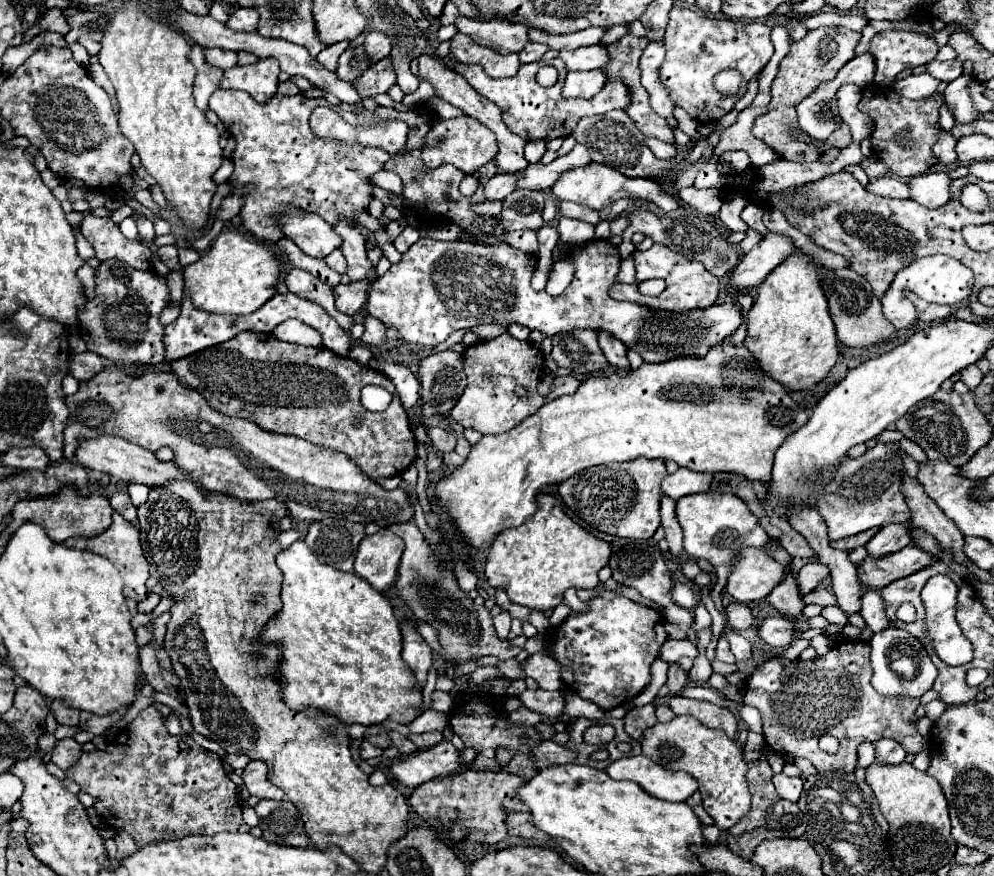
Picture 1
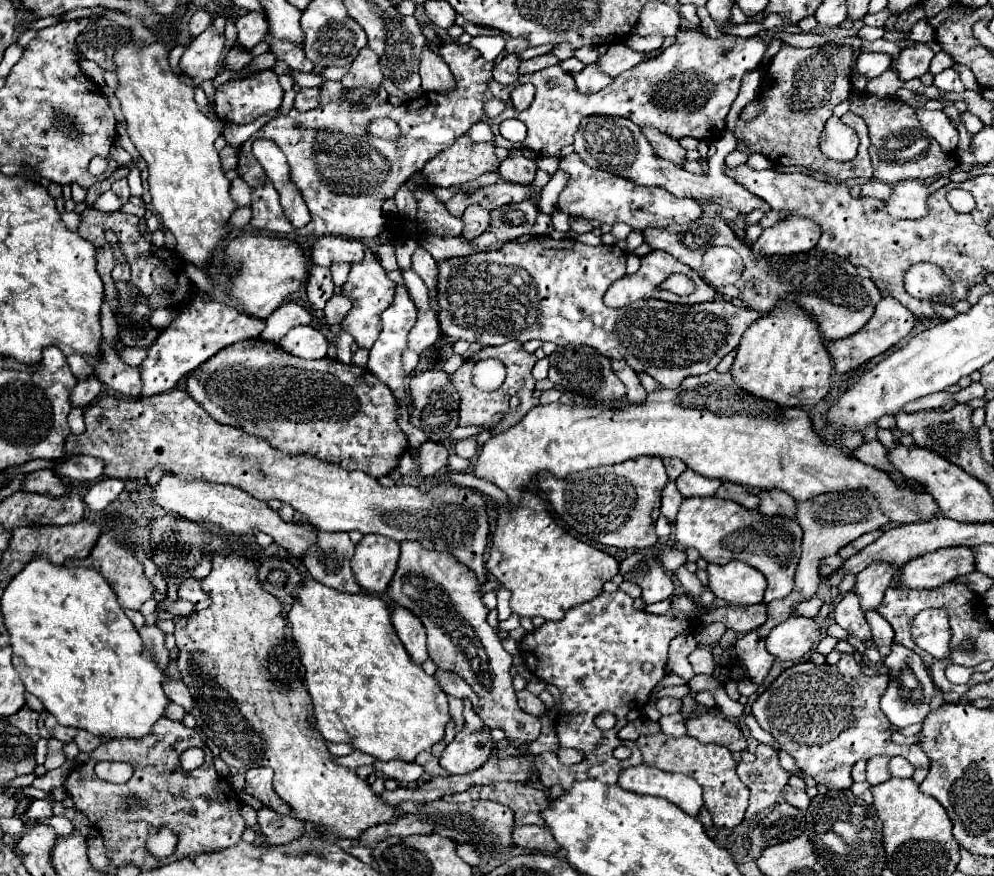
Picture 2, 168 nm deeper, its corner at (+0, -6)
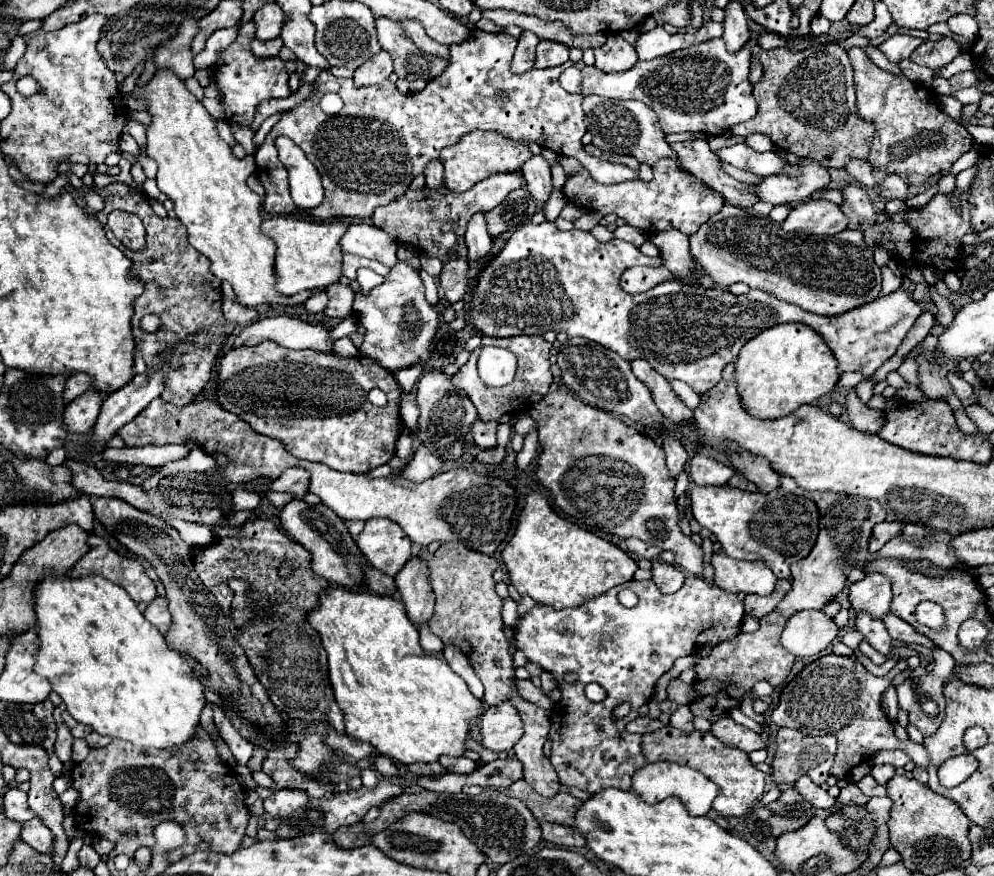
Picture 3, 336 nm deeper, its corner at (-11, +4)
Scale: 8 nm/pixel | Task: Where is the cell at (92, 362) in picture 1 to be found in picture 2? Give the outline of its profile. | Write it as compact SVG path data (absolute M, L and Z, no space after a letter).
M90 375L86 379L78 379L78 383L70 395L70 401L74 407L84 407L96 399L100 389L102 389L102 383L94 375Z

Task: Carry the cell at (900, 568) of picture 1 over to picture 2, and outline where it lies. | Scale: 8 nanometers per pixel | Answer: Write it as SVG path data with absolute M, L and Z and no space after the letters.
M946 547L928 557L916 557L900 567L900 581L896 587L904 589L932 589L948 583L960 575L974 571L974 555L970 547Z

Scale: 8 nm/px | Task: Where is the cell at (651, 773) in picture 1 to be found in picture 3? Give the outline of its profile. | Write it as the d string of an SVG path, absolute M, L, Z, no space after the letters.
M659 761L659 763L649 763L645 765L643 769L639 769L635 775L633 775L633 791L645 801L645 803L659 803L667 797L677 797L689 815L693 817L701 817L701 815L707 815L709 809L711 809L711 803L713 799L717 797L719 793L719 787L709 781L703 773L691 769L691 767L685 767L685 765L677 765L677 763L667 763L667 761Z

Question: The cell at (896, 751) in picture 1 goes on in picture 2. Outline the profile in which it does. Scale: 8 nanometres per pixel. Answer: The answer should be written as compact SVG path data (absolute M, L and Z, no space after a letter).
M872 757L866 767L866 781L870 785L878 785L878 783L888 781L892 777L888 771L888 763L890 763L890 757Z

